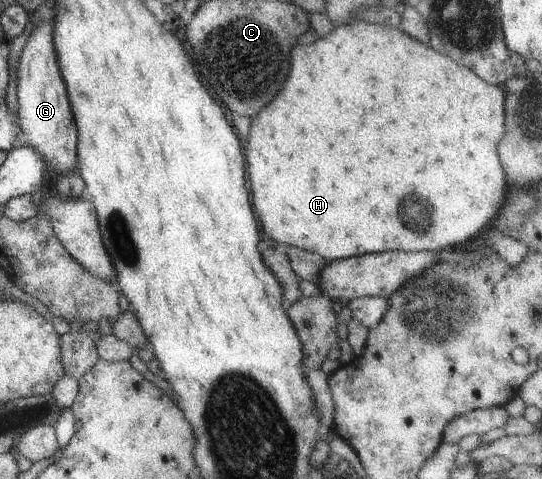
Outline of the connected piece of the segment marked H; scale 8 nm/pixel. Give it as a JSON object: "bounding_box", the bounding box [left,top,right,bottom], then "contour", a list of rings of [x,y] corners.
{"bounding_box":[244,20,508,262],"contour":[[[354,20],[345,24],[335,26],[332,31],[325,34],[324,37],[319,37],[310,44],[296,44],[290,49],[290,57],[292,57],[292,65],[290,65],[290,75],[282,87],[282,91],[274,97],[274,101],[270,101],[256,117],[249,123],[248,139],[244,145],[244,159],[246,159],[247,179],[250,181],[250,199],[252,199],[252,207],[254,213],[260,221],[260,227],[264,229],[264,233],[268,238],[274,239],[279,245],[285,244],[287,246],[294,246],[300,249],[318,254],[327,262],[346,259],[346,257],[362,255],[370,252],[386,252],[390,250],[417,251],[417,250],[431,250],[440,251],[452,249],[454,245],[472,239],[474,235],[478,235],[484,225],[488,225],[491,221],[495,221],[499,210],[505,203],[506,194],[508,193],[505,176],[497,157],[496,145],[503,137],[505,126],[503,117],[504,93],[502,89],[498,89],[496,85],[491,85],[477,77],[470,69],[463,66],[458,66],[452,59],[441,55],[426,47],[424,43],[418,42],[416,39],[409,37],[405,32],[402,33],[399,29],[393,27],[386,27],[375,23],[366,23],[365,21]]]}

